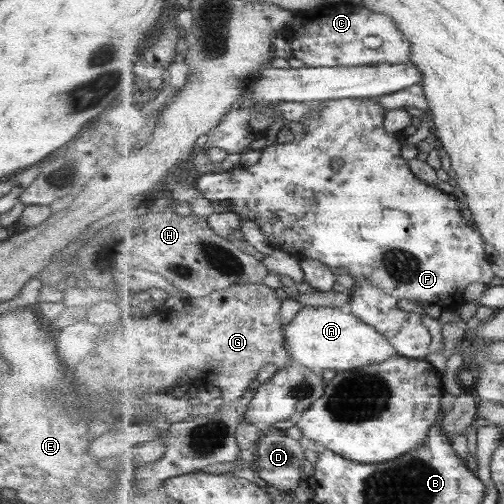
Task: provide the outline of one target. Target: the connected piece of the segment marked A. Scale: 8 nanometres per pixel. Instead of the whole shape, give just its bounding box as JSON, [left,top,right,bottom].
[285,306,399,374]

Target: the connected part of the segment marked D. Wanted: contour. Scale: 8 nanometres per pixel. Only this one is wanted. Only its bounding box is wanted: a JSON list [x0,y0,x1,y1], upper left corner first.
[254,429,305,490]

